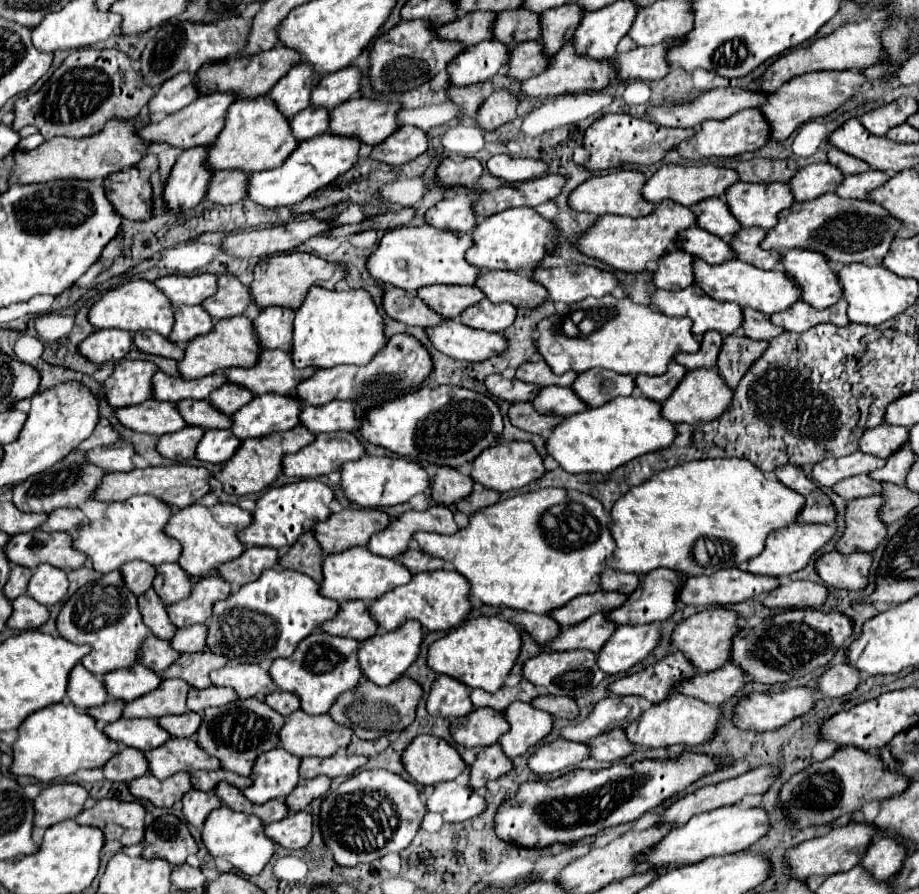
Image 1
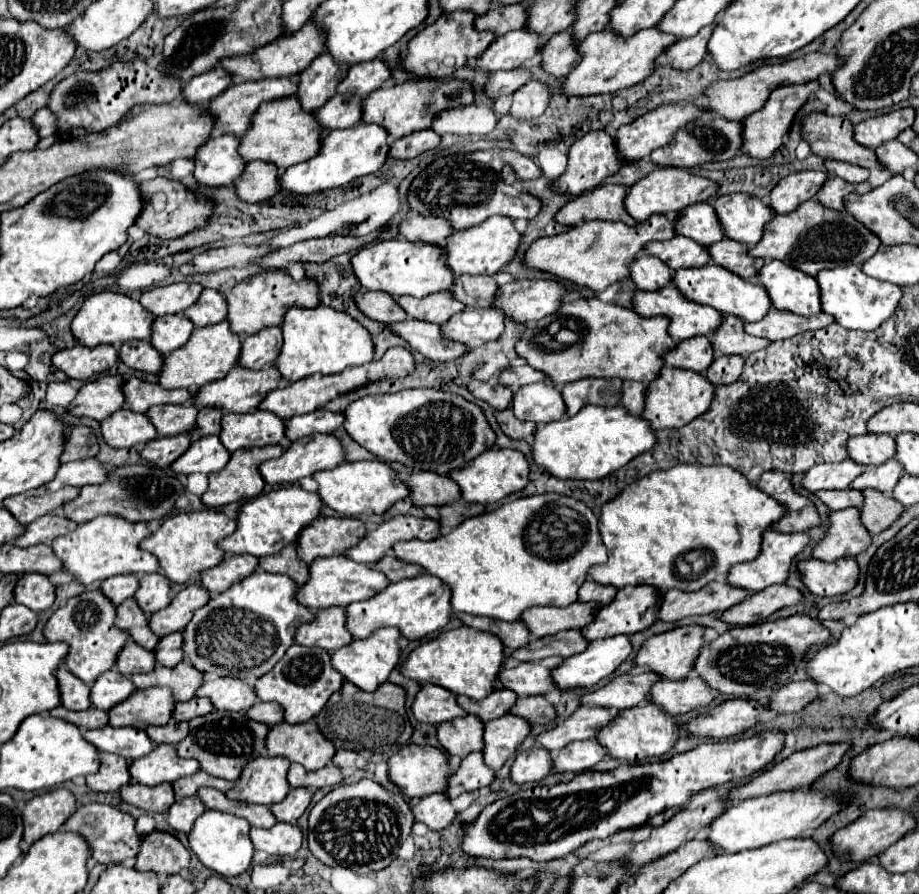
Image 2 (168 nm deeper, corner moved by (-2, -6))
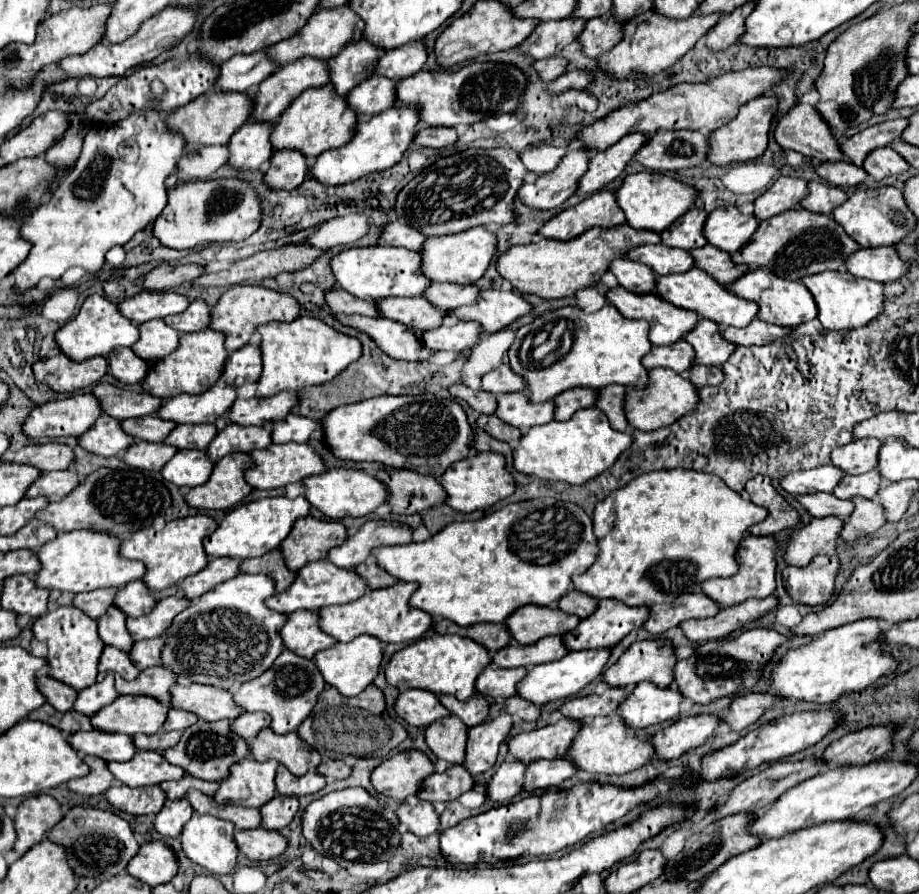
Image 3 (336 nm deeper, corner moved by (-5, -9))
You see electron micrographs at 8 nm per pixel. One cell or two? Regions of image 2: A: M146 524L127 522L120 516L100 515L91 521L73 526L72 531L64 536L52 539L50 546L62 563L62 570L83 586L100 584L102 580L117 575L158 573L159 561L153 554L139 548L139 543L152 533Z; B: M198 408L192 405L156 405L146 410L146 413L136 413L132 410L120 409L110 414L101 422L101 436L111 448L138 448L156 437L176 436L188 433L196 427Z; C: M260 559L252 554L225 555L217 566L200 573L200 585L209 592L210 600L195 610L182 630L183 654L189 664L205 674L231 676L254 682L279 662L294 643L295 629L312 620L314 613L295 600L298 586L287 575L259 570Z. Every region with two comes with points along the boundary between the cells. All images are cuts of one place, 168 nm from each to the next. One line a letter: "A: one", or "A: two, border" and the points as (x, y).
A: one
B: two, border (146, 413), (146, 416), (154, 425), (157, 436)
C: two, border (258, 569), (249, 576), (235, 581), (221, 593), (210, 597)

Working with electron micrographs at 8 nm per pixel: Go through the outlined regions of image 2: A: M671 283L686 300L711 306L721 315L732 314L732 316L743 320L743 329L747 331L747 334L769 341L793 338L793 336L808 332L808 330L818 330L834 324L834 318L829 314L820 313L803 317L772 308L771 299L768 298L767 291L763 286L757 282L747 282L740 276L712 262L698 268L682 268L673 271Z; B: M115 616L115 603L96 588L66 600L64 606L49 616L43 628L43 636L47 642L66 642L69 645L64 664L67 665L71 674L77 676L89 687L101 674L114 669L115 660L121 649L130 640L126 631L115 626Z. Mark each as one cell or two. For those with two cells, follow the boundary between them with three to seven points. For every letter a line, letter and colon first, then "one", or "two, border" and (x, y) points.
A: two, border (772, 309), (756, 321), (746, 321), (744, 323)
B: one

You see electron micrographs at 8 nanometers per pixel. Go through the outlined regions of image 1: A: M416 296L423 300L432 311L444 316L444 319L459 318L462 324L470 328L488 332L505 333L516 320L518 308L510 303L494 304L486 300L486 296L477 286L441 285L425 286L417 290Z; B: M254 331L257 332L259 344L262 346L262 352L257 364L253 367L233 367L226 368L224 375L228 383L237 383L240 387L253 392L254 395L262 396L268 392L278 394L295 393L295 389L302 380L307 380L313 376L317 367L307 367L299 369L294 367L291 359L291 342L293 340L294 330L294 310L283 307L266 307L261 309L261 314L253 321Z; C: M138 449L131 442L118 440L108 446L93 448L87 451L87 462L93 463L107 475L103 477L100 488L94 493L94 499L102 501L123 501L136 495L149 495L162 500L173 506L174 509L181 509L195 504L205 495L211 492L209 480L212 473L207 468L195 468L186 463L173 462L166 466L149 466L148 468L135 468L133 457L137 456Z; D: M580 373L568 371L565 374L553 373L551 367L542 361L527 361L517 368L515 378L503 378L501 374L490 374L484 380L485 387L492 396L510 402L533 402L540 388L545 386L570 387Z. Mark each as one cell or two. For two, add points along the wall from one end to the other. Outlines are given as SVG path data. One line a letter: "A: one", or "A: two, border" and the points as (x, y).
A: two, border (485, 299), (483, 298), (467, 307), (459, 317)
B: two, border (262, 349), (277, 347), (290, 349)
C: two, border (134, 469), (123, 472), (112, 471), (107, 474)
D: two, border (515, 378), (534, 383), (540, 387)

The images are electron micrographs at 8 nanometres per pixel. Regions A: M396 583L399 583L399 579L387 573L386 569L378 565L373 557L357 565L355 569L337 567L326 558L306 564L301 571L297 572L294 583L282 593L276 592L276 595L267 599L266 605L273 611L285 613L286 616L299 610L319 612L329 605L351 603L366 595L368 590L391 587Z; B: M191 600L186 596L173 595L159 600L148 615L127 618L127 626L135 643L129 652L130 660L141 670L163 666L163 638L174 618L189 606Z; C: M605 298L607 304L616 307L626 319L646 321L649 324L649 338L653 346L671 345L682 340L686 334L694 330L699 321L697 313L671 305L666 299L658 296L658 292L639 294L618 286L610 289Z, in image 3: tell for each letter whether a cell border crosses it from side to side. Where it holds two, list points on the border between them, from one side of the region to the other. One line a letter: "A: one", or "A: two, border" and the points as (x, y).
A: two, border (355, 569), (363, 579), (369, 589)
B: two, border (162, 636), (145, 638), (135, 642)
C: one

